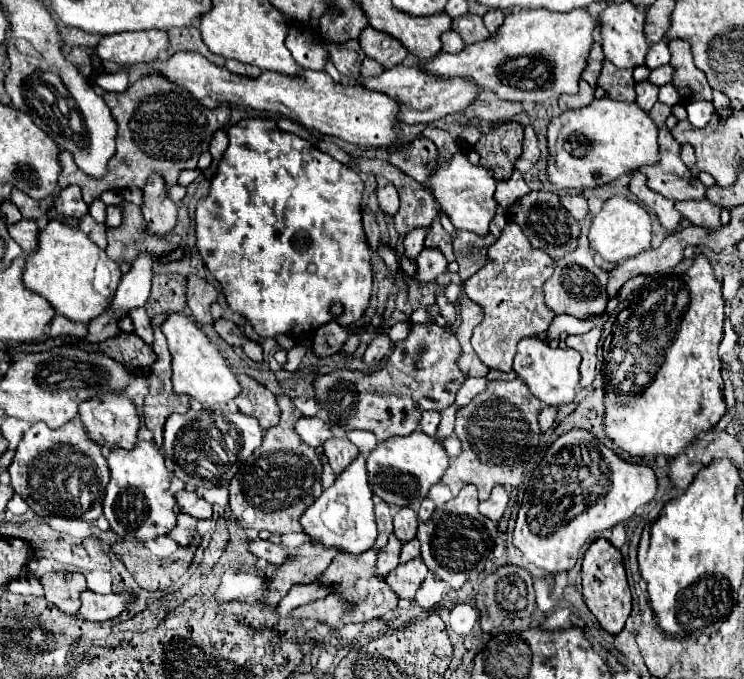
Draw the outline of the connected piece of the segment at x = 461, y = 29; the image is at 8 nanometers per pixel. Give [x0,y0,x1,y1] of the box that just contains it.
[454,14,490,44]

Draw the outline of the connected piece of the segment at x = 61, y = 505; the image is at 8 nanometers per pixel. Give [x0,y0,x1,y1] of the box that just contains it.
[8,420,110,522]

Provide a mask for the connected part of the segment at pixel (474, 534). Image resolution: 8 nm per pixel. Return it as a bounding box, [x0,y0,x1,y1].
[416,484,498,590]

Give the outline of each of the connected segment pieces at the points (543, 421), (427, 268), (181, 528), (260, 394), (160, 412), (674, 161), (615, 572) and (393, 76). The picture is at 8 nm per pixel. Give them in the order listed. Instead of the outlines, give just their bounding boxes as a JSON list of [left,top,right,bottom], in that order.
[[538,408,556,432],[414,248,448,284],[170,514,196,546],[234,374,280,430],[144,326,190,448],[640,102,706,200],[582,538,630,634],[360,64,480,124]]

